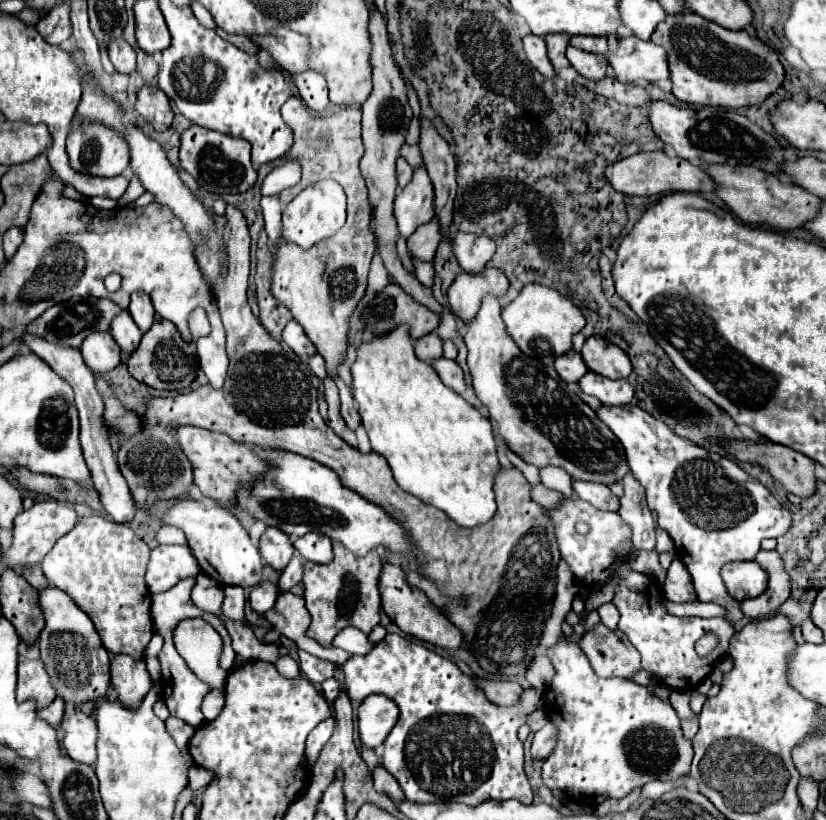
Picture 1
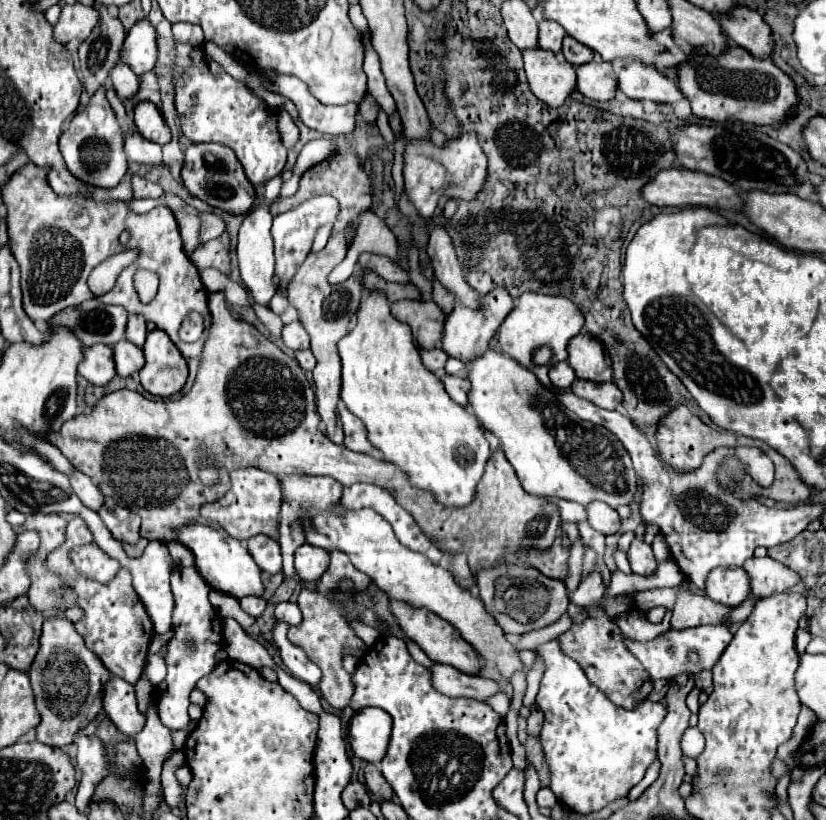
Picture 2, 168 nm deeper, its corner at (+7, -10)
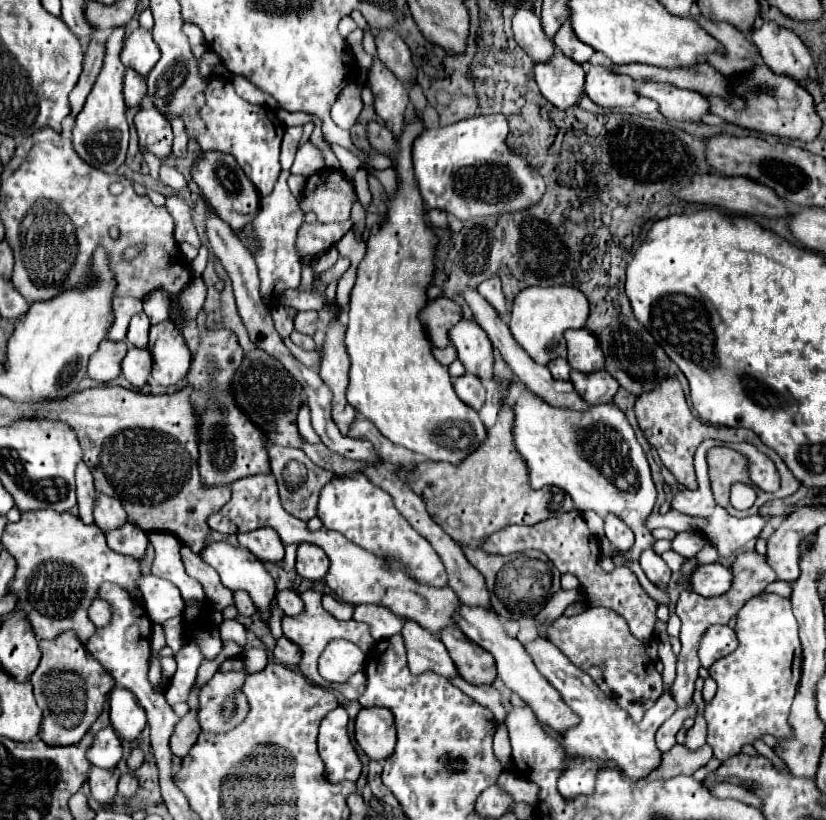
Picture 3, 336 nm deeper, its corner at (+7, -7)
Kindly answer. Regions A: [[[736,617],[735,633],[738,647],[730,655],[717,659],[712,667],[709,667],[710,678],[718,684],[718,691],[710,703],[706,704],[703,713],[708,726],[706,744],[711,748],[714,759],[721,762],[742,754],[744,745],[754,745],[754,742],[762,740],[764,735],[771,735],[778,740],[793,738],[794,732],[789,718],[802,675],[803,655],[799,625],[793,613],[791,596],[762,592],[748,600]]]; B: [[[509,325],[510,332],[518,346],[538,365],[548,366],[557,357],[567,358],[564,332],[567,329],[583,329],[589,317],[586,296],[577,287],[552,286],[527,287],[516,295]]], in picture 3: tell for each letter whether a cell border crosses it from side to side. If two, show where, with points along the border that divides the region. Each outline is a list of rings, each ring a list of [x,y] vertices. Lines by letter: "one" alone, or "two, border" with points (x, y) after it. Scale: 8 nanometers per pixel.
A: one
B: one

